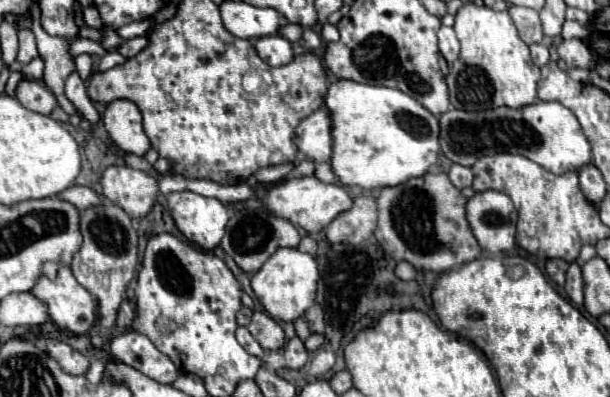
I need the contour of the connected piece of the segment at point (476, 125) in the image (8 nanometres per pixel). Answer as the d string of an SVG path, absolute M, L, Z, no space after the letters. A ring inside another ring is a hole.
M538 101L532 105L524 105L520 109L510 109L510 107L496 107L496 109L486 109L486 111L462 111L462 109L450 109L438 117L440 121L440 149L442 153L458 165L472 167L480 157L484 155L494 155L494 153L518 153L534 163L542 165L544 169L562 175L562 171L578 171L584 163L592 161L592 149L588 139L584 139L584 133L580 131L580 125L572 111L568 111L564 105L556 101Z

